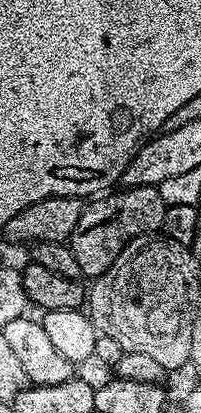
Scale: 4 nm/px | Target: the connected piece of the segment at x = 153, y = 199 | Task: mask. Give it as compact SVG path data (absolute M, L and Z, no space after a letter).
M131 186L121 188L118 194L113 193L106 193L86 205L79 216L79 224L75 224L75 232L67 240L71 252L75 252L75 260L82 275L89 280L98 278L100 274L107 272L107 268L111 268L115 256L119 256L126 242L130 242L138 234L156 231L165 219L166 204L158 187Z

